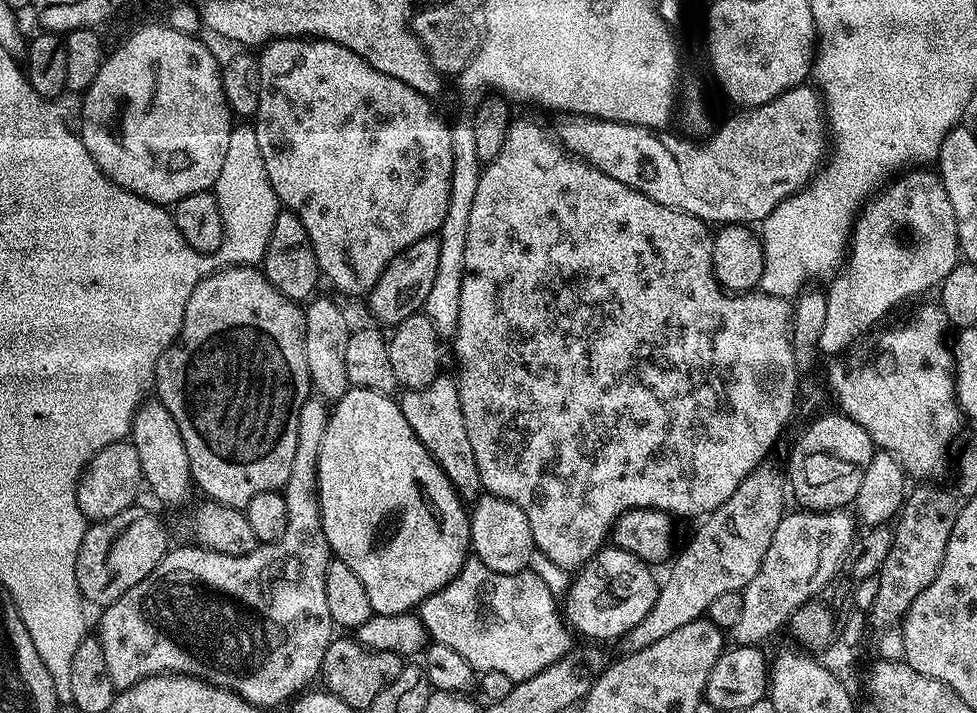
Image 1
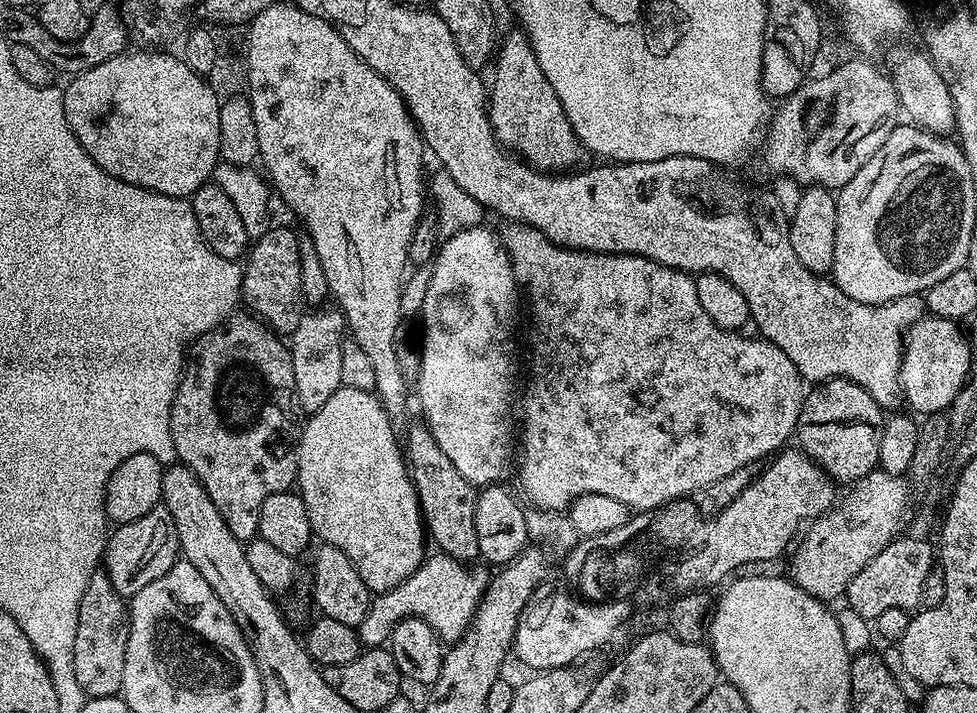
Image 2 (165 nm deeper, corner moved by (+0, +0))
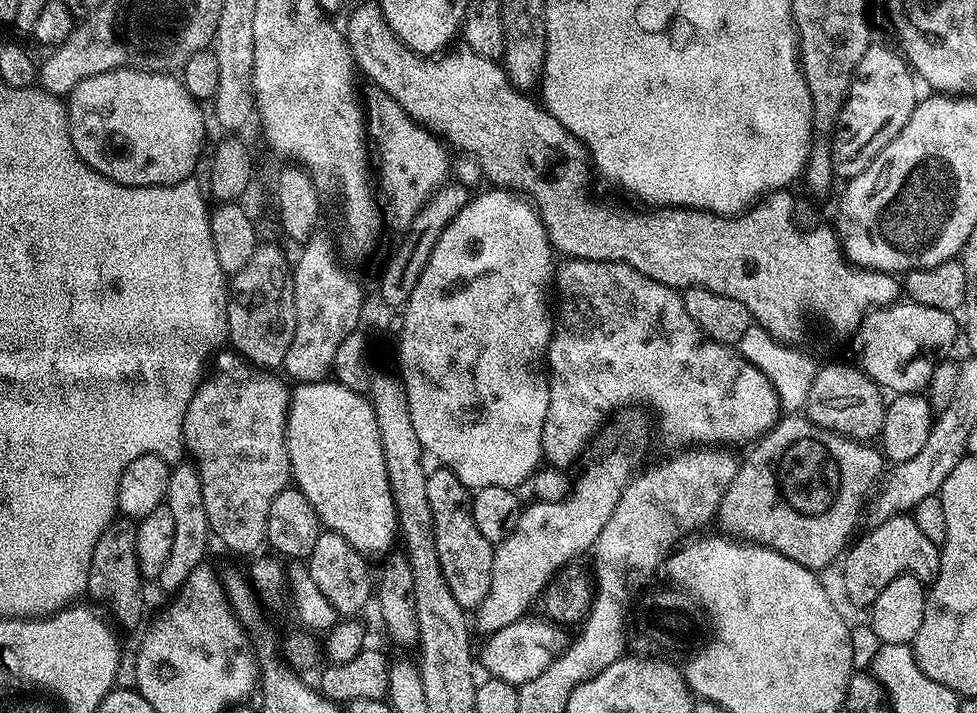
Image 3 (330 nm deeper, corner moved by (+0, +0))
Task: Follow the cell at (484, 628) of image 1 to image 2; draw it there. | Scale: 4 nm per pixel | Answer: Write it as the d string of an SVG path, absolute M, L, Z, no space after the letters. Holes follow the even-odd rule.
M443 554L435 555L429 555L420 568L398 586L373 595L370 610L366 618L362 618L358 629L360 643L365 649L387 645L394 626L411 616L429 624L444 642L455 642L468 633L480 608L480 601L488 590L489 573L472 568L476 566L469 566L463 560Z

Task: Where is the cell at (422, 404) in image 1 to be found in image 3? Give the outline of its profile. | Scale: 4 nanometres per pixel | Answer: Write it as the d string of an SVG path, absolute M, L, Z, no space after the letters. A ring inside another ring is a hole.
M436 466L433 469L428 472L426 498L430 500L434 522L434 546L440 570L446 578L450 594L454 596L454 602L458 602L458 606L465 610L475 610L480 607L490 590L494 546L486 538L482 538L478 526L474 526L473 493L448 468Z

